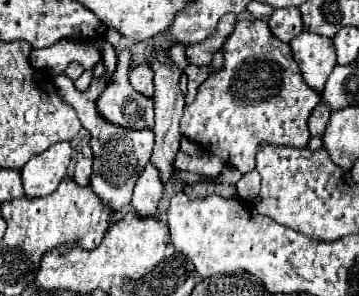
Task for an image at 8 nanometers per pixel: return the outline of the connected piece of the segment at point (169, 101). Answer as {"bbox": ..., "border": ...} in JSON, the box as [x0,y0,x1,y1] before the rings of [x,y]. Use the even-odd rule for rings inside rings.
{"bbox":[151,49,185,185],"border":[[[157,49],[157,59],[153,63],[153,71],[155,71],[155,93],[153,93],[153,99],[155,99],[155,127],[153,127],[155,147],[151,153],[151,163],[155,165],[155,169],[159,169],[161,183],[167,185],[175,173],[173,161],[175,161],[175,155],[179,151],[179,139],[181,139],[179,121],[181,121],[181,115],[185,109],[185,95],[179,89],[181,71],[169,61],[169,57],[165,55],[163,49]]]}

